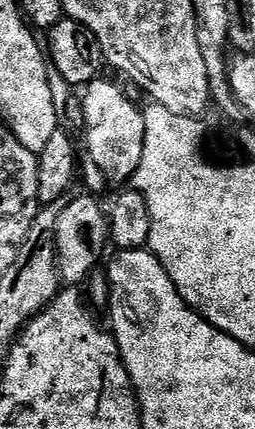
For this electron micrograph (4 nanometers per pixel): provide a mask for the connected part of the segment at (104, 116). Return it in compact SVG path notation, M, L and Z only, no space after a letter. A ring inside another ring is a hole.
M106 77L86 84L81 100L85 113L83 131L87 135L86 154L101 169L104 180L111 182L112 179L115 183L126 184L137 173L141 153L145 149L145 121L140 104L135 104L117 84L110 83Z

